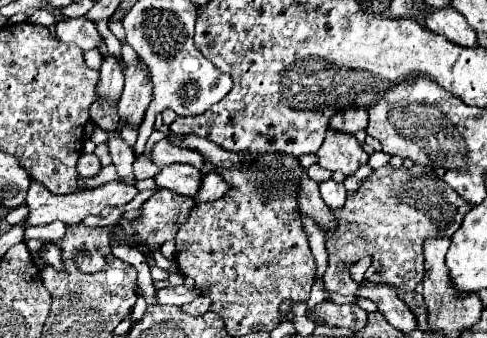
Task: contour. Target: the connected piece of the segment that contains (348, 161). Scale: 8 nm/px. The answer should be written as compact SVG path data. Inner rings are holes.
M327 130L323 146L317 150L319 166L331 172L343 172L345 176L355 174L361 164L367 164L369 154L361 148L355 136Z

